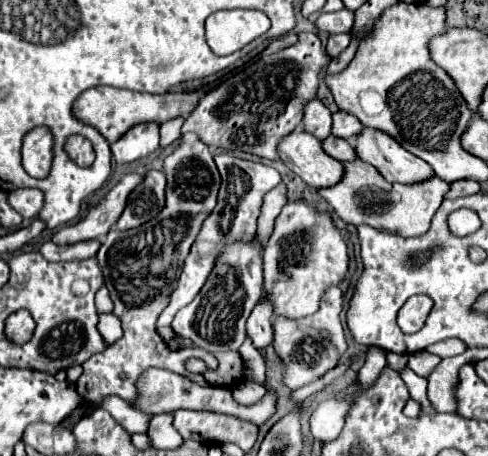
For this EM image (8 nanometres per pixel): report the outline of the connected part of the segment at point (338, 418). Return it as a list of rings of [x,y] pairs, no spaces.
[[[339,400],[321,402],[309,420],[311,434],[317,440],[337,438],[343,428],[343,418],[345,418],[347,410],[349,410],[349,402],[339,402]]]

